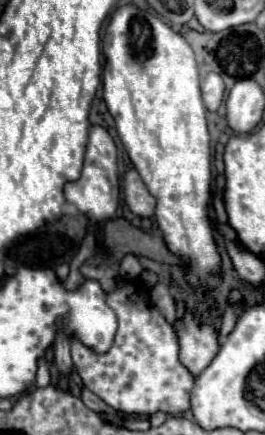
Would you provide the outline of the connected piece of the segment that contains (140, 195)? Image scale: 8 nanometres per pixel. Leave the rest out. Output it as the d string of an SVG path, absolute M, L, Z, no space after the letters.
M129 170L123 180L123 192L125 192L125 202L129 210L137 216L153 218L155 216L155 198L149 194L147 186L143 184L141 176L137 170Z

